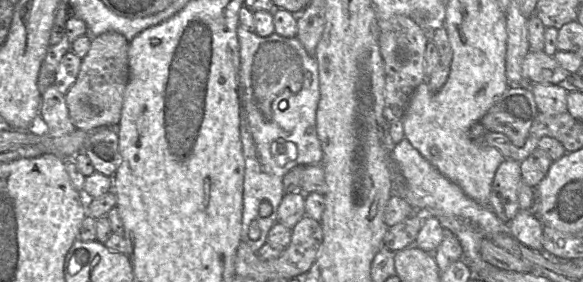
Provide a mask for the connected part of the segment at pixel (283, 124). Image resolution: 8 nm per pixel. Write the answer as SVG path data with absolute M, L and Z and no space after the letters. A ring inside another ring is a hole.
M241 24L238 26L237 36L240 54L240 139L245 161L241 239L257 253L267 243L270 229L278 222L278 208L285 195L284 176L297 166L322 162L323 153L316 130L316 112L320 100L319 73L315 57L307 53L296 36L288 38L274 32L261 37L255 31L246 30ZM265 201L271 204L272 212L267 217L261 217L259 208ZM253 221L258 221L261 230L257 240L249 237L249 227Z

